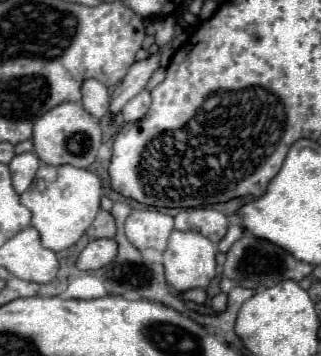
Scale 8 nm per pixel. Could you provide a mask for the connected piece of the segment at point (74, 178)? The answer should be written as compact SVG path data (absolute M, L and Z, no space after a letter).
M109 111L105 117L97 119L99 127L101 127L101 145L97 149L95 161L87 169L73 167L73 165L51 167L51 165L45 165L45 163L39 161L39 171L37 171L37 177L33 179L33 185L25 193L19 193L21 205L31 209L31 223L29 223L29 227L35 227L39 231L41 243L47 249L63 251L63 249L69 249L71 245L75 245L83 237L83 233L91 227L95 215L99 215L101 209L111 213L115 203L127 203L131 207L131 213L135 209L149 209L149 211L163 213L158 208L143 205L123 197L110 188L108 167L112 156L114 135L122 123L120 121L123 121L120 118L123 118L121 112L113 116Z

